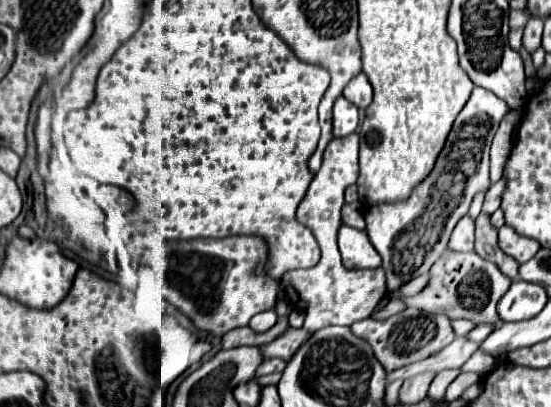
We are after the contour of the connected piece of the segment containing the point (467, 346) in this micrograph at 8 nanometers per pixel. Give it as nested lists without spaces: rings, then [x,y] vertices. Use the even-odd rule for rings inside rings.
[[[455,338],[447,348],[443,348],[439,354],[433,354],[431,358],[425,358],[421,362],[415,362],[411,366],[405,366],[393,374],[387,376],[389,378],[403,378],[407,374],[421,374],[421,372],[443,372],[447,368],[461,368],[477,350],[479,350],[479,342],[471,342],[467,338]]]

